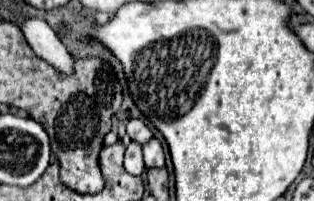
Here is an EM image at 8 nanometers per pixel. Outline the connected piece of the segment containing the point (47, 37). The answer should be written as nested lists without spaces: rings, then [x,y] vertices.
[[[26,18],[22,24],[18,24],[26,42],[32,46],[32,50],[44,58],[46,62],[50,62],[52,66],[56,66],[62,74],[70,74],[72,72],[72,56],[66,50],[66,46],[60,42],[60,38],[56,36],[56,32],[40,18]]]

